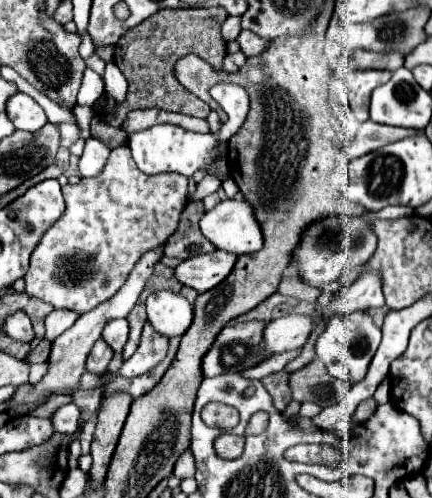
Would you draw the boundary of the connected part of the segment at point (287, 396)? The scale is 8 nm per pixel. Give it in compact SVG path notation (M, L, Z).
M279 371L273 375L267 375L261 379L261 383L265 385L265 389L269 391L269 395L273 397L273 405L277 411L285 411L285 407L291 401L291 389L289 389L289 373L287 371Z

